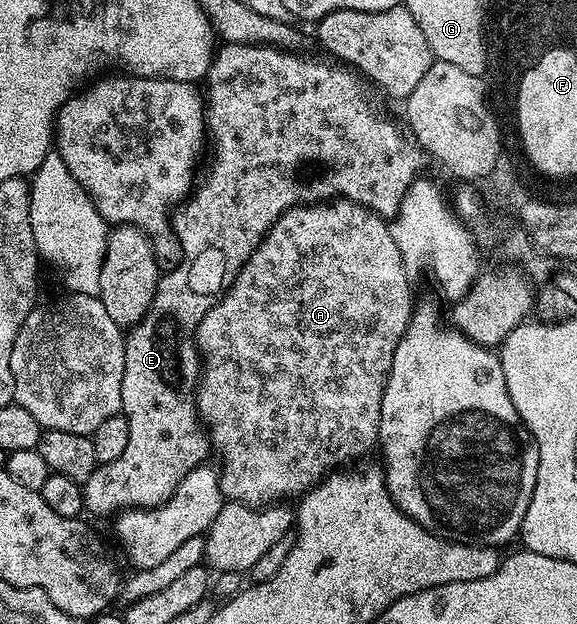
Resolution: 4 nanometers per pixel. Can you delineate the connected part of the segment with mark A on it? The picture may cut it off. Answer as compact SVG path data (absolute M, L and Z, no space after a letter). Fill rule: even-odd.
M334 199L329 203L319 203L317 205L295 205L293 209L286 210L284 215L278 217L278 222L266 233L262 241L254 248L249 259L242 264L238 270L233 285L222 294L222 297L212 306L204 315L204 319L200 319L198 324L198 332L196 340L198 343L198 352L204 358L204 368L201 378L198 382L196 390L196 400L198 402L198 416L204 422L205 428L208 430L208 440L218 453L222 456L222 467L220 466L219 486L222 489L223 498L226 501L239 501L241 505L249 505L251 507L265 507L271 503L282 503L286 497L301 498L303 493L309 493L315 485L324 477L330 476L331 473L341 470L349 461L354 461L357 457L362 457L370 448L379 444L378 428L380 427L380 403L384 399L384 387L388 383L388 375L392 367L392 355L396 355L396 347L400 343L400 339L404 335L404 331L410 322L412 312L412 300L410 301L410 285L412 278L406 274L406 269L402 265L402 256L400 255L400 247L396 243L396 239L392 235L390 225L387 218L379 217L372 209L366 209L363 205L358 205L355 201L347 201L345 199Z

